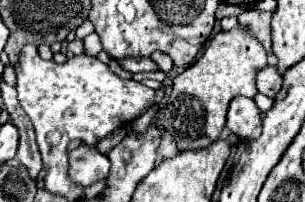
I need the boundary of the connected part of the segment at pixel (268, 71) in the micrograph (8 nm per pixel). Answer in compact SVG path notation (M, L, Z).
M267 65L261 71L257 71L257 89L259 89L259 93L263 93L267 97L275 97L281 89L281 83L283 83L283 77L277 73L275 67Z

